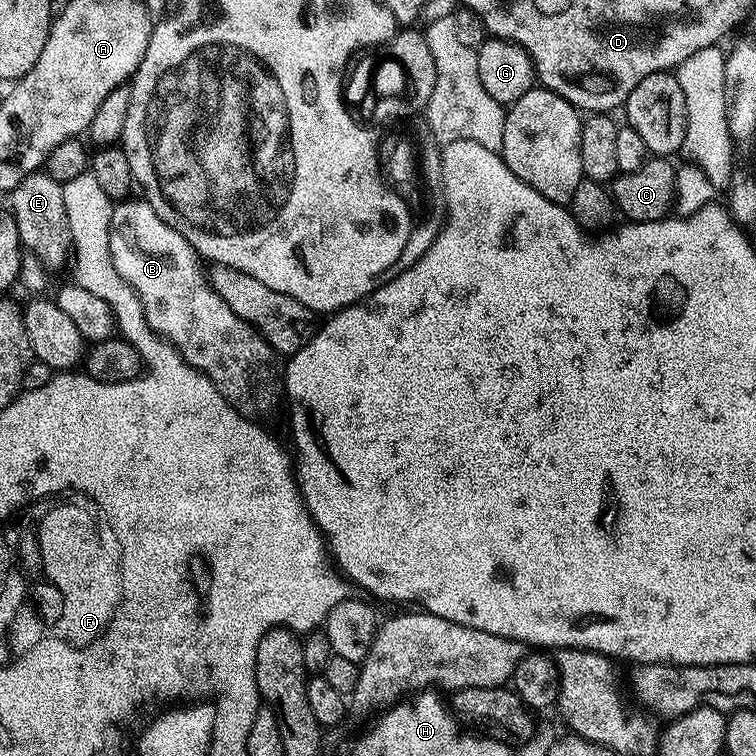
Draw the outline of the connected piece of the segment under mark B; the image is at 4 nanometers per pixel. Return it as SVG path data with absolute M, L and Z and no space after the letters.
M125 198L112 209L112 221L110 222L110 258L114 262L114 270L130 282L132 289L138 294L142 302L142 310L146 314L146 322L163 336L169 344L173 344L180 351L180 356L199 372L205 372L214 382L214 386L242 413L249 418L261 418L267 412L276 408L276 403L282 400L282 376L276 372L277 353L267 342L256 335L244 320L240 320L226 302L212 289L208 282L201 257L196 251L158 214L149 206L148 201L143 198Z

